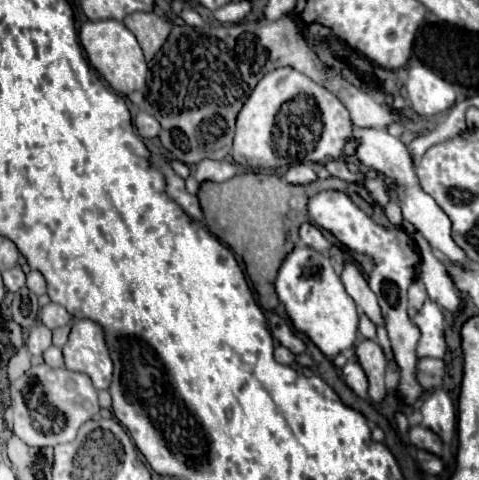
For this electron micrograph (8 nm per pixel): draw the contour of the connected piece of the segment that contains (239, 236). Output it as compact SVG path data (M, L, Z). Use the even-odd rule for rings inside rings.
M245 172L237 174L227 182L203 182L199 188L199 202L205 216L207 228L221 238L233 252L237 252L245 266L247 274L259 294L259 302L265 310L273 310L279 304L279 296L275 292L275 276L287 258L287 254L299 244L299 228L307 222L307 200L327 188L337 188L347 192L359 208L363 208L375 222L391 228L383 208L371 198L363 184L349 184L335 176L325 180L315 180L311 184L287 184L277 174L261 174L261 172ZM283 236L291 236L291 240L283 240Z

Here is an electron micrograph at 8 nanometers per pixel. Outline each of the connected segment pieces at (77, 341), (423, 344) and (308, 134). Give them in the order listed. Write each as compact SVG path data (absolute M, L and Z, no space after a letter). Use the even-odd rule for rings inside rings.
M77 320L73 324L69 340L63 346L63 356L67 370L87 374L97 390L111 386L113 362L103 340L103 328L93 320Z
M427 300L415 314L413 324L421 330L417 356L443 358L445 356L445 316L439 304Z
M293 68L267 72L237 116L233 158L251 168L279 168L309 162L327 162L343 156L343 144L353 124L347 108L323 86Z

